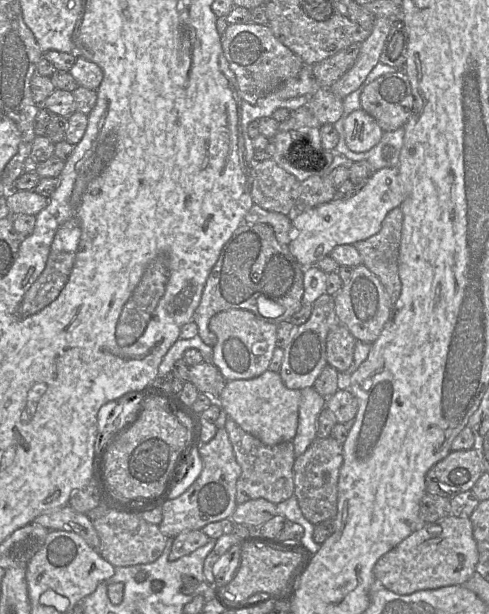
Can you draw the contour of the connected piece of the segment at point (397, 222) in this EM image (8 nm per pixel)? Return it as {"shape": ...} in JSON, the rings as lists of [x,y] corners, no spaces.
{"shape":[[[400,207],[392,209],[382,223],[381,230],[367,238],[363,241],[358,241],[355,244],[344,244],[344,245],[354,245],[359,254],[362,257],[362,264],[365,265],[373,274],[375,274],[380,282],[382,283],[385,291],[389,296],[389,301],[392,306],[398,300],[400,293],[401,293],[401,281],[398,275],[398,256],[399,256],[399,247],[401,242],[401,235],[402,235],[402,226],[403,226],[403,213]]]}

